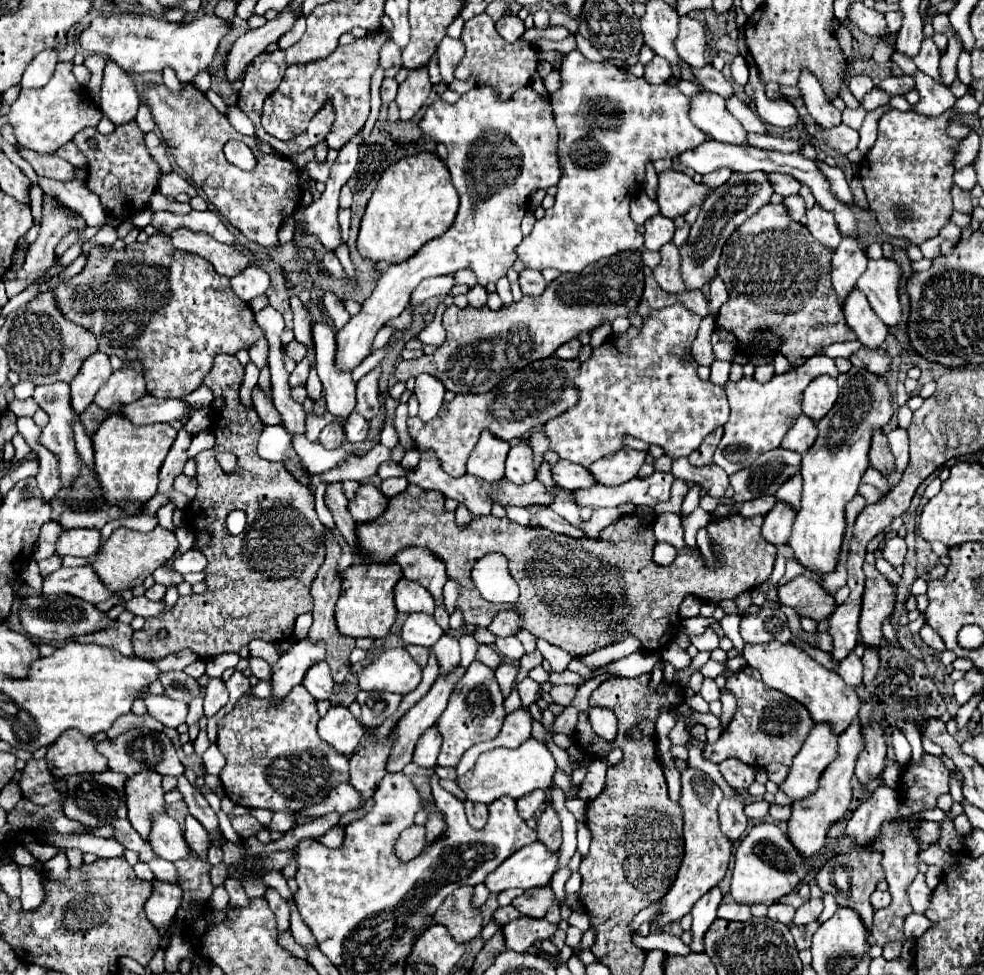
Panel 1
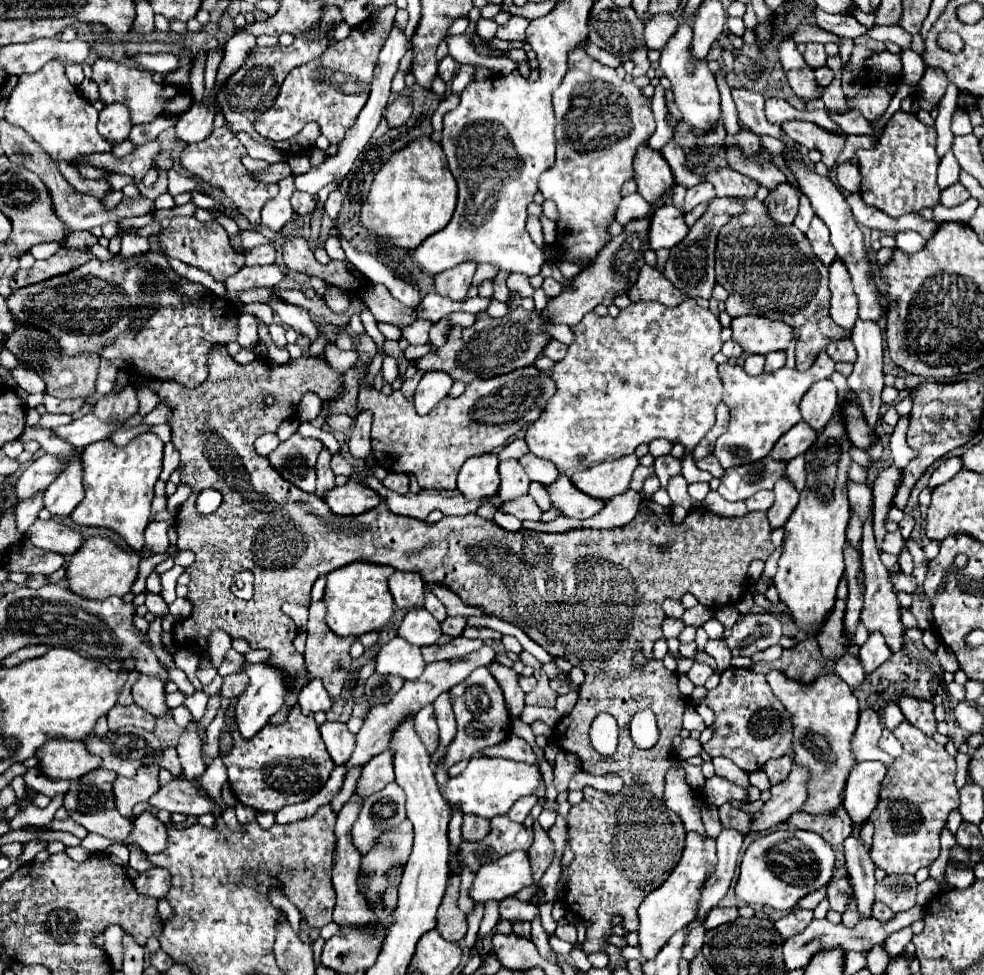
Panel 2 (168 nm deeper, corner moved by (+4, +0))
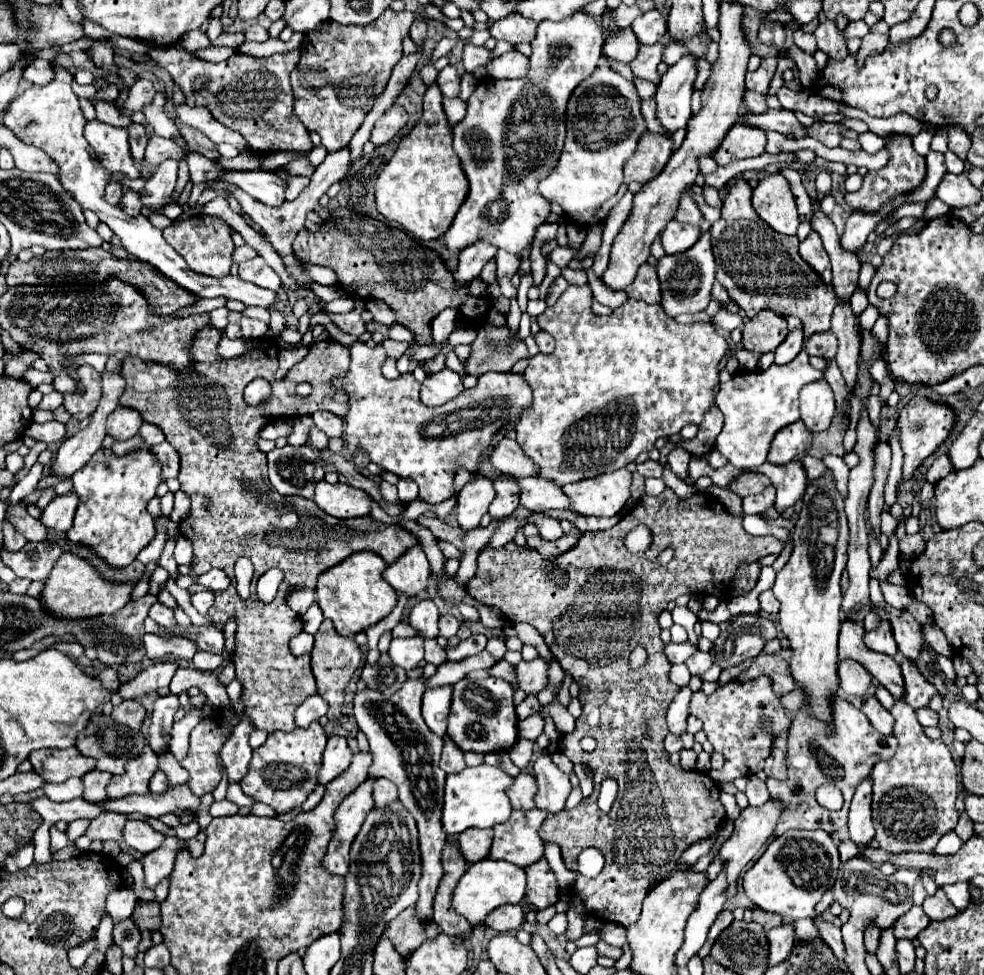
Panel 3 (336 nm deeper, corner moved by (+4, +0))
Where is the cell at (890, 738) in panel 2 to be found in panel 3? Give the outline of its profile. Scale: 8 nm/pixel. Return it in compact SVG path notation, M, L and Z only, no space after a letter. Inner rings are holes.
M835 695L831 701L829 723L813 717L809 713L809 707L801 707L795 713L793 723L789 727L789 751L787 751L789 777L787 781L767 779L767 789L771 793L771 799L787 805L775 827L775 835L783 835L789 829L823 829L835 835L839 829L847 825L847 811L857 781L861 781L861 777L867 777L877 761L891 759L895 751L897 751L897 737L879 735L875 729L871 729L867 717L839 695ZM825 783L831 783L837 789L841 789L845 797L841 811L829 811L815 801L817 787Z

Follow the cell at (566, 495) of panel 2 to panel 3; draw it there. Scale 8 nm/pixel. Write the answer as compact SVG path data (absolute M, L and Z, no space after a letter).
M527 477L519 479L521 485L521 505L533 511L547 509L569 509L569 497L563 493L561 485L545 477Z

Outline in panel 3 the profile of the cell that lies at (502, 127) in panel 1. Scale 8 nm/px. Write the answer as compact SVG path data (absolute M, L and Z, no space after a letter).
M579 11L561 21L541 21L531 47L529 75L515 81L485 77L467 101L467 115L453 125L453 149L469 179L469 193L451 227L443 235L443 243L451 253L461 253L473 241L483 239L497 249L523 257L523 253L531 247L537 225L545 223L549 215L549 201L541 197L537 183L545 179L559 161L565 141L565 101L569 99L569 93L573 93L575 85L579 85L583 77L593 73L603 55L603 31L599 29L599 17Z

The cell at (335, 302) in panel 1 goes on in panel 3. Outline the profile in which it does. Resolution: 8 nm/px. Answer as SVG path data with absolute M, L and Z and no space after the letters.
M353 343L349 347L351 351L351 367L345 377L337 377L337 387L343 387L349 393L349 413L345 417L345 441L347 451L353 455L357 447L363 447L371 461L383 467L389 473L395 473L399 477L409 477L419 485L419 497L427 503L441 503L445 499L451 499L455 475L459 469L475 471L481 455L491 445L493 437L499 429L509 425L511 421L517 421L523 411L531 407L531 389L529 383L525 383L521 373L485 373L477 379L477 385L473 389L465 389L459 397L453 401L447 401L445 405L438 407L425 407L419 401L421 383L411 373L401 375L395 381L387 381L381 375L381 365L387 359L383 347L369 349L365 343Z

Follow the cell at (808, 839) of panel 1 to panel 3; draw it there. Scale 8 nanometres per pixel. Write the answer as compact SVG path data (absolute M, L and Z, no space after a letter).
M869 697L863 703L861 711L867 715L867 719L869 719L869 723L873 725L875 731L879 731L883 735L891 733L891 729L893 729L893 715L875 697Z

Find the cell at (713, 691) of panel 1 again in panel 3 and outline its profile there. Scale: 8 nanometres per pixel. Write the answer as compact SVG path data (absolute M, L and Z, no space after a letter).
M697 651L685 665L689 667L689 671L691 671L691 675L703 675L709 667L711 667L711 655L709 653L703 653L703 651Z

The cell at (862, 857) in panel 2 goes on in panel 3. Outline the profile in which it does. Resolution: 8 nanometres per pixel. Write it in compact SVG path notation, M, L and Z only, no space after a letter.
M869 925L867 929L865 929L865 947L871 951L871 953L875 953L875 949L877 949L877 935L879 935L879 929L877 929L877 925Z

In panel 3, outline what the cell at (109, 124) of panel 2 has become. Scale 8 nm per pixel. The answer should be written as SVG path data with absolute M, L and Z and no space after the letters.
M97 119L85 125L85 139L97 153L97 159L111 173L121 171L131 179L137 179L137 169L127 143L127 127L113 127Z

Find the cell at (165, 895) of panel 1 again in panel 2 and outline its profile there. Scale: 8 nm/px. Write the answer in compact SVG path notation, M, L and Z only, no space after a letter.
M153 867L153 869L147 869L145 873L139 873L133 879L133 885L137 887L137 893L163 899L171 887L171 877L165 867Z

